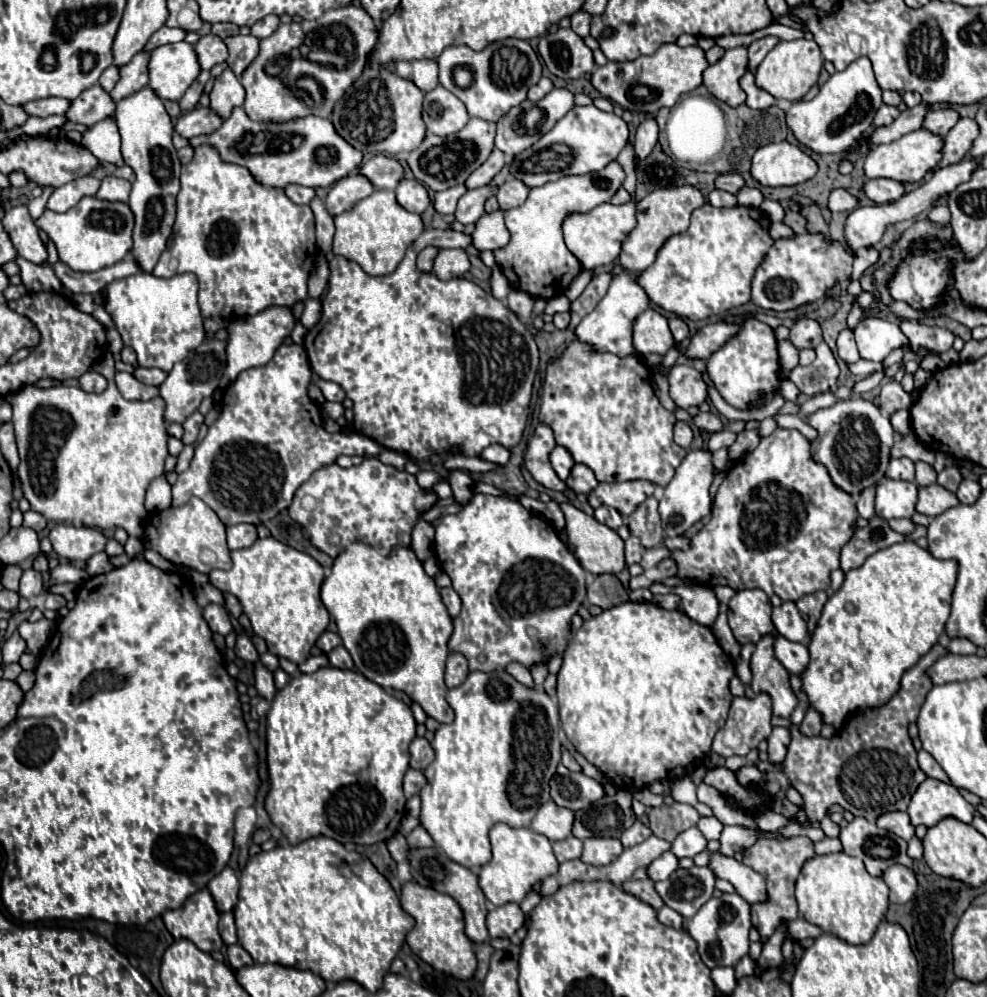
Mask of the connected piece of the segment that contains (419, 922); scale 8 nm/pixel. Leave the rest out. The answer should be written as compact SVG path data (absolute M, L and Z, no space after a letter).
M411 881L403 885L401 907L415 919L415 927L407 933L407 945L417 957L421 957L425 963L435 967L437 971L453 975L455 979L461 979L461 981L467 981L475 975L477 957L475 957L471 939L463 931L461 907L457 905L453 897L437 893L431 887L421 887L419 883Z

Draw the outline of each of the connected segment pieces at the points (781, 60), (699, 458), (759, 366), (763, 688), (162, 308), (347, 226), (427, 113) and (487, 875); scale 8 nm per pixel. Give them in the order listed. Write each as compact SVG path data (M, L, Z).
M809 39L779 41L777 47L771 49L767 57L761 61L761 65L757 67L755 83L757 87L769 91L775 99L797 101L817 83L821 69L823 69L823 57L815 41L809 41Z
M689 449L685 459L681 461L675 477L665 487L665 495L659 501L659 513L663 521L663 531L667 537L683 535L695 521L707 517L711 513L711 495L709 487L715 479L715 467L711 461L709 449Z
M747 319L739 333L707 359L707 373L721 397L735 409L747 409L751 401L759 399L761 391L765 391L767 401L771 401L779 383L779 357L773 329L757 319Z
M765 635L765 639L761 639L755 647L751 657L751 689L755 695L767 693L773 701L773 715L787 719L797 707L797 697L789 685L789 671L785 671L773 655L773 643L775 635Z
M137 273L111 281L103 289L101 305L111 315L123 343L135 349L141 367L171 371L177 361L185 359L185 355L197 349L205 339L203 315L197 303L197 277L193 273L175 275L171 279L161 279L153 273Z
M375 191L373 195L357 201L349 211L341 213L335 217L335 239L333 239L333 253L335 255L343 255L349 261L355 261L363 267L365 273L369 275L389 275L395 271L395 267L399 265L399 261L403 259L407 247L423 233L423 221L417 213L409 213L405 211L397 199L393 191Z
M437 85L433 91L425 93L423 119L431 133L445 137L465 127L465 123L469 123L469 113L451 91Z
M497 823L491 827L489 837L491 837L493 857L479 871L479 887L493 905L503 905L509 901L521 903L525 893L535 883L541 883L545 877L557 873L559 863L553 855L551 841L545 835L539 835L529 827L515 829L505 823Z

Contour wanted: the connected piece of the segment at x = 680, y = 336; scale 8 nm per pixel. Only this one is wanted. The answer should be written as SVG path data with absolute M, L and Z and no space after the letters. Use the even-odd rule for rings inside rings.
M671 317L669 319L669 329L671 329L675 341L683 341L689 335L689 329L687 329L687 325L681 317Z

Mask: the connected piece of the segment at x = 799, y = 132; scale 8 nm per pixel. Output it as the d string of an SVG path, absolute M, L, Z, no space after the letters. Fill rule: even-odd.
M869 59L853 61L845 71L835 73L811 101L797 101L787 111L787 125L795 137L815 153L845 153L859 137L871 131L873 115L883 105Z

